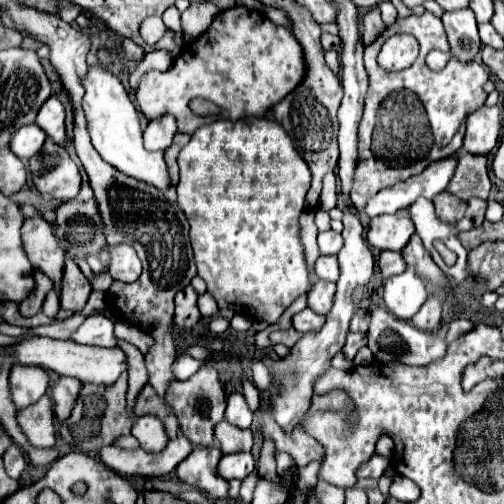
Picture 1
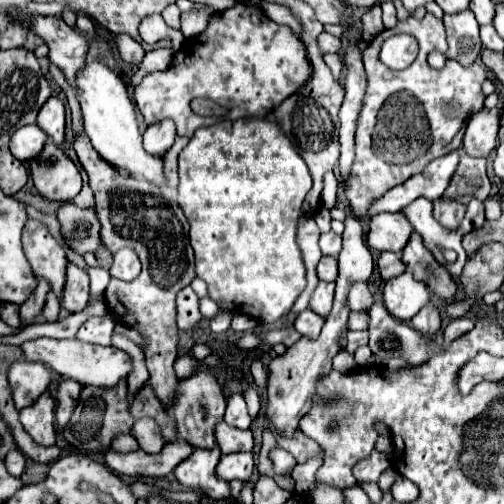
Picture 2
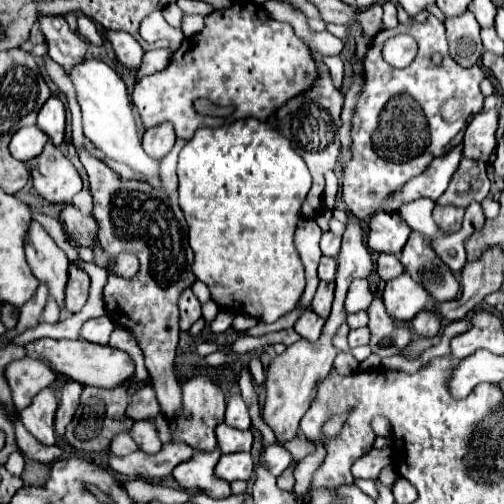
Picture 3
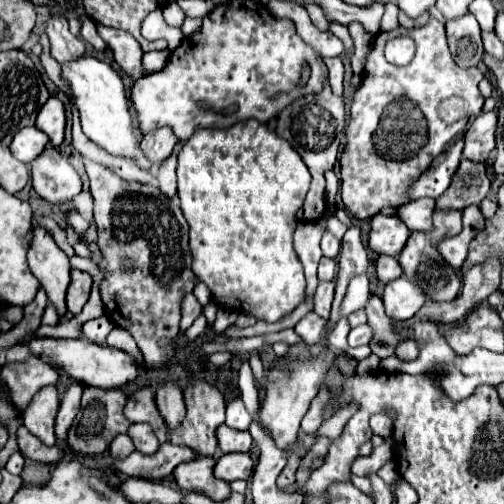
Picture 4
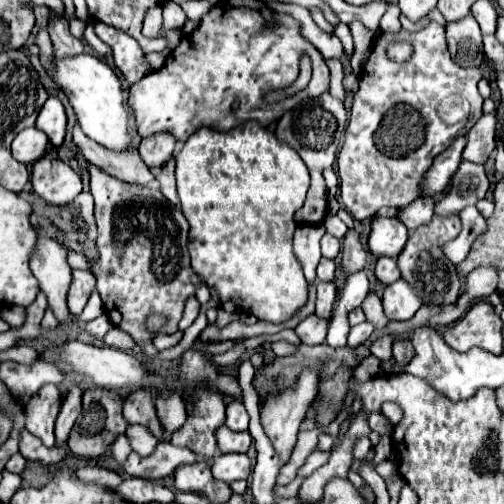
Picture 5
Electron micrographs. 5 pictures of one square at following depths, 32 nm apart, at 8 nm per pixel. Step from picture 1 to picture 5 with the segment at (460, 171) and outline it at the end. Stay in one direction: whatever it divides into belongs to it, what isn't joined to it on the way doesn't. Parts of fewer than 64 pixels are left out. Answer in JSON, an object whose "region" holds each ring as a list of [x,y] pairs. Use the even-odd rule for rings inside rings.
{"region":[[[462,160],[458,172],[452,176],[450,190],[442,196],[442,200],[436,202],[436,214],[450,216],[460,212],[466,206],[476,204],[486,196],[490,188],[490,182],[486,178],[484,166]]]}

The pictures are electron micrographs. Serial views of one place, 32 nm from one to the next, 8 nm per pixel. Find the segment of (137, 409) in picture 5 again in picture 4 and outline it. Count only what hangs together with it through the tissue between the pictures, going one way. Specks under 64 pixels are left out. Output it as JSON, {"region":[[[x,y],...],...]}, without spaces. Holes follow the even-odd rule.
{"region":[[[144,386],[144,388],[138,388],[130,398],[128,398],[128,404],[124,408],[124,416],[130,420],[130,422],[148,422],[158,440],[160,442],[168,442],[168,426],[164,424],[164,420],[160,420],[160,412],[156,408],[156,400],[154,400],[154,390],[150,386]]]}

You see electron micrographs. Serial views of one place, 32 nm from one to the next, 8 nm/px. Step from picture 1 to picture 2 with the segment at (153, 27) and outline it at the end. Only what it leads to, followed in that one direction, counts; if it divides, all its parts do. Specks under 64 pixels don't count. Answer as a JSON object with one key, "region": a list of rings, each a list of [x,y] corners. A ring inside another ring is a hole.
{"region":[[[154,13],[144,18],[139,26],[139,34],[144,42],[154,44],[164,38],[170,39],[173,44],[174,52],[182,48],[186,38],[181,30],[169,27],[161,14]]]}

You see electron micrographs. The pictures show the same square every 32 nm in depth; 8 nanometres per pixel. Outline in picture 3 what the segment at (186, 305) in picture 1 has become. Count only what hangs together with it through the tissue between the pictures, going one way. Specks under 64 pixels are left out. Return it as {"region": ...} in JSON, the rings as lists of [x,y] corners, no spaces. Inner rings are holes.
{"region":[[[186,288],[180,294],[178,308],[180,308],[180,330],[190,330],[190,326],[196,320],[202,318],[202,314],[200,314],[200,300],[194,296],[194,292],[190,288]]]}

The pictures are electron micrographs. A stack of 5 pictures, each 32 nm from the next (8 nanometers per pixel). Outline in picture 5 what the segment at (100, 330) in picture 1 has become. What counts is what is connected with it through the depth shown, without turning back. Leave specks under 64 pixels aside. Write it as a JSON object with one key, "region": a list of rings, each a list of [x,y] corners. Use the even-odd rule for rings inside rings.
{"region":[[[102,314],[102,316],[98,316],[96,320],[88,322],[84,330],[86,330],[86,334],[90,334],[94,340],[104,340],[104,336],[108,334],[110,328],[112,328],[112,322],[108,320],[106,314]]]}

